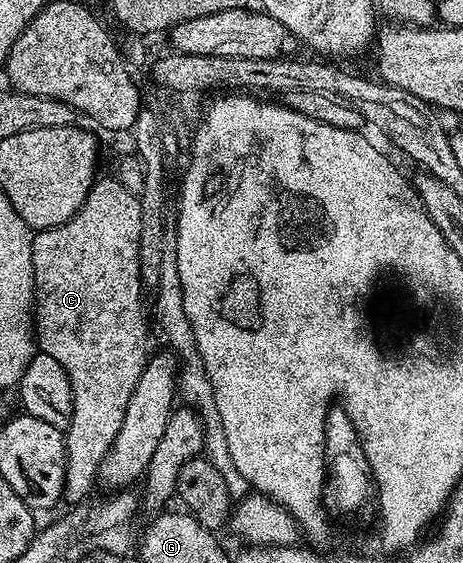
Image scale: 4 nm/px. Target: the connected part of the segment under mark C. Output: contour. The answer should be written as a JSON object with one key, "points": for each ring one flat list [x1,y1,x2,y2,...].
{"points":[[104,178,97,179,96,183,92,186,92,193,86,198,86,202,80,207,74,214,74,218,70,218,62,226,54,226,53,228,39,229,32,237,32,265,34,266,34,282,36,283,36,298,34,301,34,339,38,345,39,351,50,354,50,358,54,358,58,361,58,366,62,366,62,370,66,370,66,378,70,378,70,386,72,387,72,401,74,402,74,410,72,411,72,417,68,423,68,427,64,432,64,449,68,451,68,457,66,458,66,474,64,475,64,495,65,501,69,500,70,503,76,504,79,500,87,498,91,492,92,487,98,484,98,477,100,475,100,467,102,466,102,458,106,458,106,450,110,450,110,446,114,442,114,438,118,438,118,430,122,430,122,418,126,418,126,406,130,406,130,394,134,394,134,386,138,386,138,378,142,378,142,370,148,364,148,358,150,355,150,349,148,349,148,324,150,328,150,320,144,317,144,295,146,295,146,289,143,282,140,280,140,239,142,238,142,210,140,209,139,195,132,193,122,184,117,178,111,178,111,180,104,180]]}

